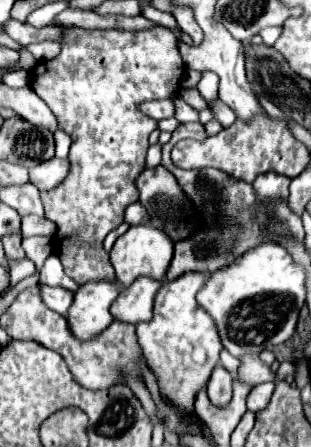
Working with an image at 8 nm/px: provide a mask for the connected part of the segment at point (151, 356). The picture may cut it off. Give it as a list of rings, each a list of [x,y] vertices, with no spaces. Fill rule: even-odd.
[[[186,272],[180,278],[166,282],[156,294],[154,318],[136,324],[138,344],[150,370],[156,374],[160,392],[182,410],[194,410],[196,392],[206,386],[212,368],[218,364],[222,342],[212,316],[198,306],[196,294],[206,284],[204,272]]]

